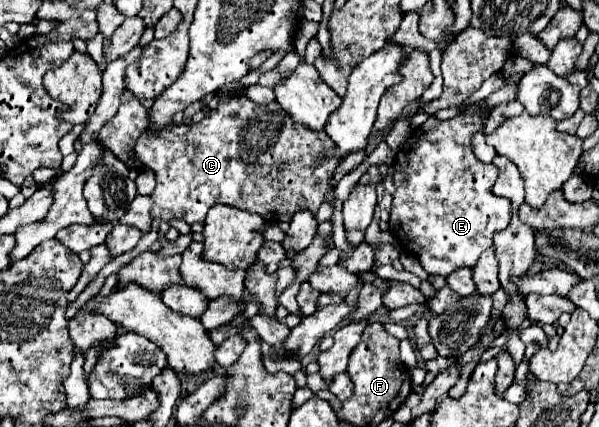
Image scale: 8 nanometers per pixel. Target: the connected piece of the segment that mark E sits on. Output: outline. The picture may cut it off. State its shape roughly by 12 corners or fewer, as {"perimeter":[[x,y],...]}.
{"perimeter":[[430,117],[394,159],[390,233],[428,275],[508,227],[476,117]]}

